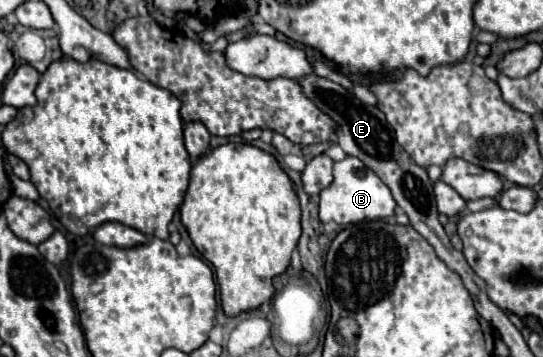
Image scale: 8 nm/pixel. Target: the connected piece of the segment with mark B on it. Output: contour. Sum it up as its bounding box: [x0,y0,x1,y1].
[320,156,396,224]

